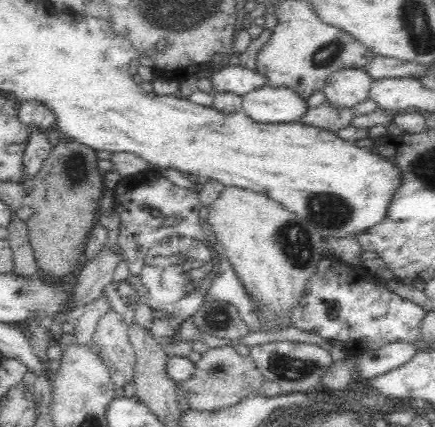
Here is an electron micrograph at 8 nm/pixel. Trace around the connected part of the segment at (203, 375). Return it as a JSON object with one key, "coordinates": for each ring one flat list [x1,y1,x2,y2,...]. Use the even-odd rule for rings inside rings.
{"coordinates":[[221,345,210,347,202,353,201,359,195,364,195,373,181,382,181,393,191,409,211,411,233,406,239,398,245,399,247,395,259,392,264,380,253,361,237,353,233,345]]}

